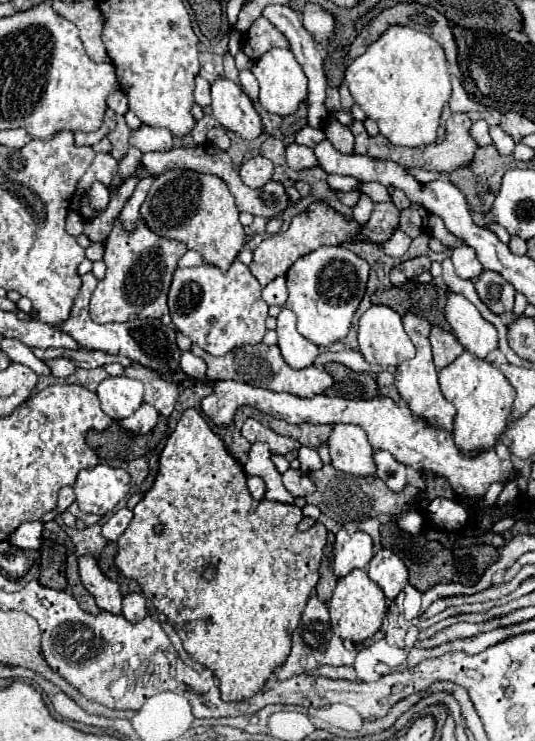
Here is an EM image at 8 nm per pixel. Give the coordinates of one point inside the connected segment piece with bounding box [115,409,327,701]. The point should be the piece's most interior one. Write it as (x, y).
(234, 595)

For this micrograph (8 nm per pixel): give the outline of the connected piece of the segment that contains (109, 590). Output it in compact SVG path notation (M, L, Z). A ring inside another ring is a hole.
M85 555L79 559L79 575L81 575L83 587L95 597L95 603L99 605L101 611L121 615L121 599L123 597L119 593L119 585L115 581L109 581L101 573L95 557Z

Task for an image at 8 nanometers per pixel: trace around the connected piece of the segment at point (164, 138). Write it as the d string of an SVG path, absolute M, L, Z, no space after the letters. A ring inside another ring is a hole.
M143 125L137 131L131 131L129 145L139 147L139 151L169 151L173 147L173 135L165 129Z

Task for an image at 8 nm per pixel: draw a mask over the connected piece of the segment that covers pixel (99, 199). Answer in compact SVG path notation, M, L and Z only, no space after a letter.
M93 183L89 189L89 203L93 203L93 207L101 207L101 211L107 209L107 203L109 203L107 187L101 183Z

